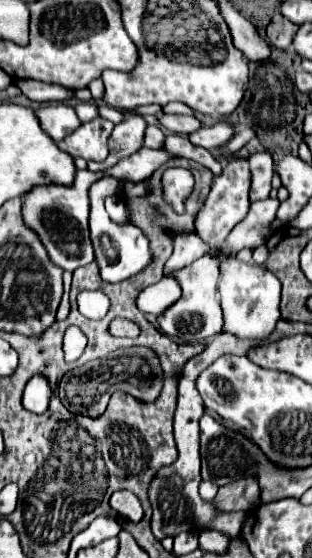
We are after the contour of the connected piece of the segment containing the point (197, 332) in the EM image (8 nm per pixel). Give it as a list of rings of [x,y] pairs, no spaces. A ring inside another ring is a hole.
[[[206,255],[206,257],[200,257],[198,261],[194,261],[192,265],[174,273],[174,277],[180,281],[182,297],[170,309],[166,309],[166,313],[162,317],[158,317],[160,329],[168,337],[174,337],[182,343],[202,343],[220,331],[222,313],[220,313],[220,301],[216,297],[220,263],[222,261],[218,261],[218,257]]]

